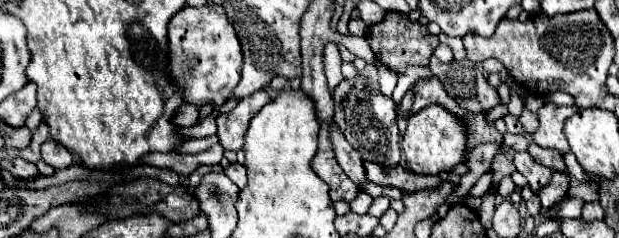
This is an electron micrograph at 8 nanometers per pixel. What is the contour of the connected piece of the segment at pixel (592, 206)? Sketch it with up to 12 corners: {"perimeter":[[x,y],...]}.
{"perimeter":[[599,201],[583,205],[581,219],[595,221],[603,219],[603,207]]}

